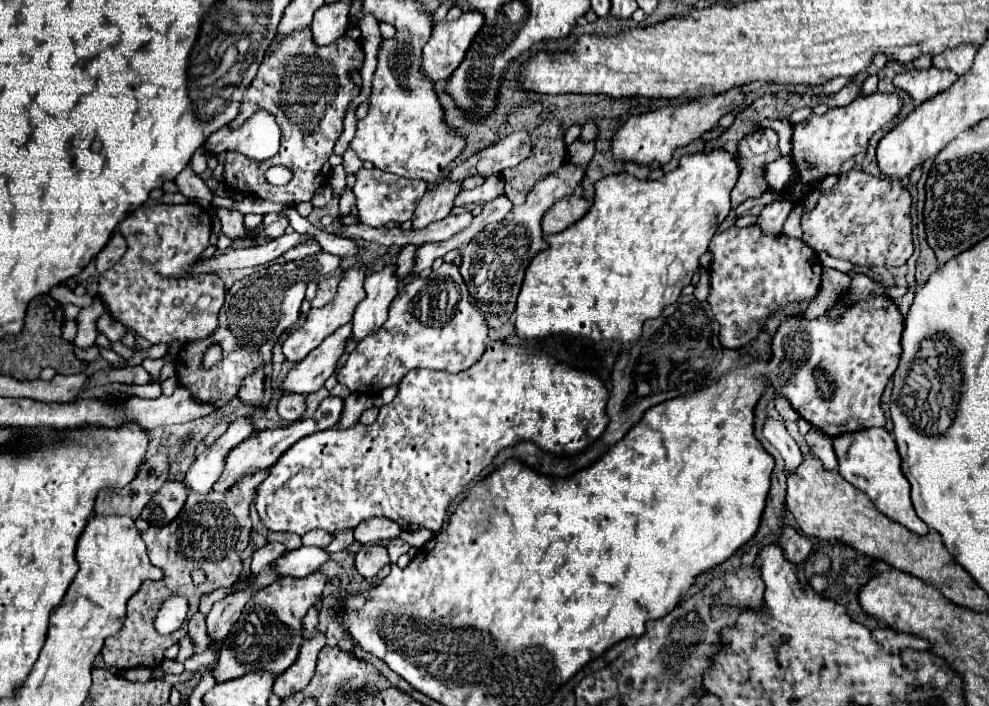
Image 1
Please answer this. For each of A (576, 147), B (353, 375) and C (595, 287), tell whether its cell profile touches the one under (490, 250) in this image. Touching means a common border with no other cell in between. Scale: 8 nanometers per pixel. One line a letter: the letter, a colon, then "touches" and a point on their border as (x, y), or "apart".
A: touches (576, 163)
B: touches (470, 299)
C: touches (527, 267)

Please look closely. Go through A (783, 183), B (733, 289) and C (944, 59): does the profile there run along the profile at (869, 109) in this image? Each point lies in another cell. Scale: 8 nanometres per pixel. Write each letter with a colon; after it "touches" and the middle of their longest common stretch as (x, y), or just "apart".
A: touches (796, 173)
B: touches (767, 233)
C: apart

